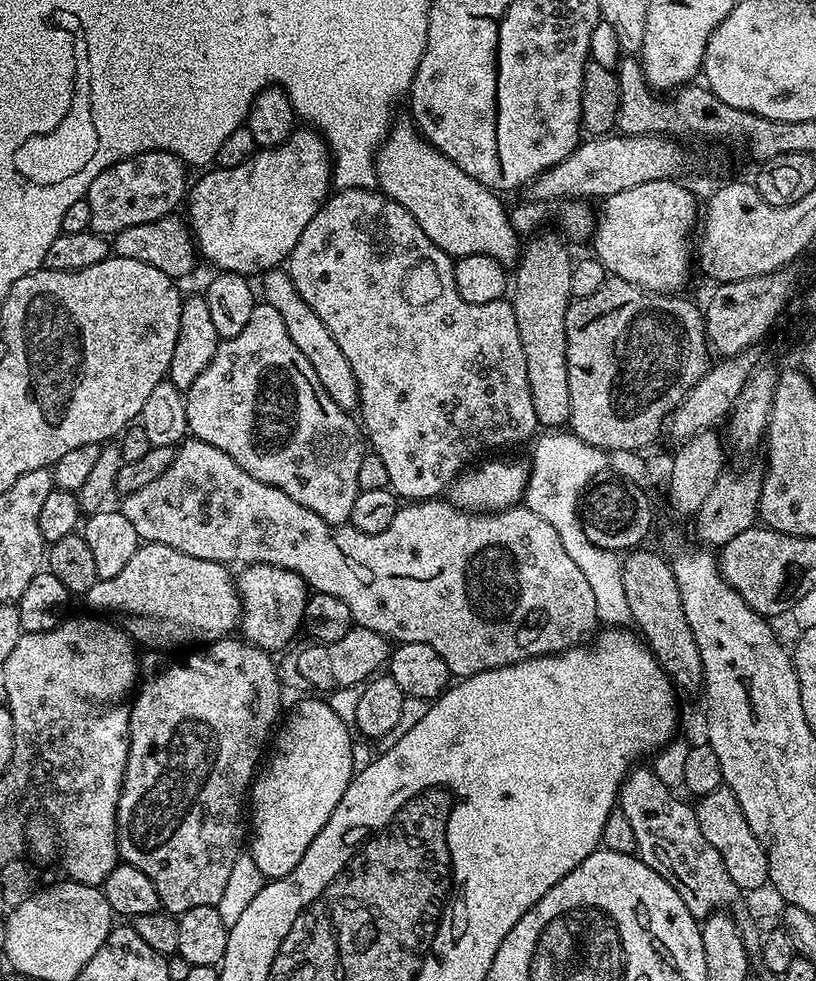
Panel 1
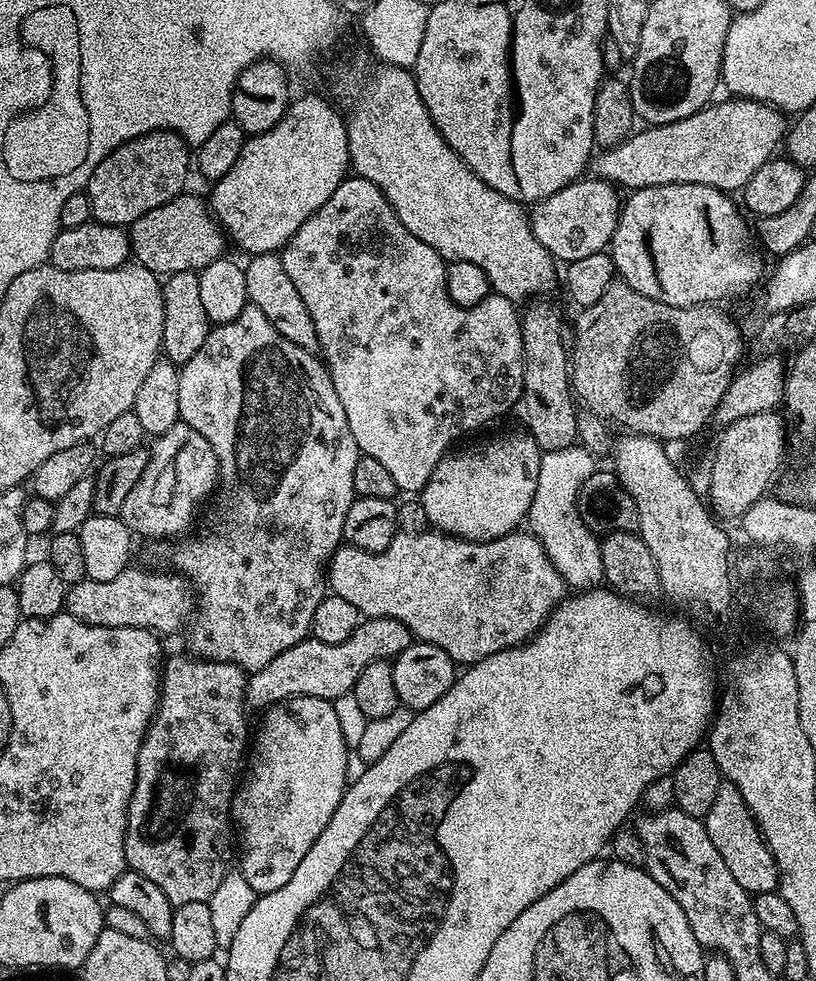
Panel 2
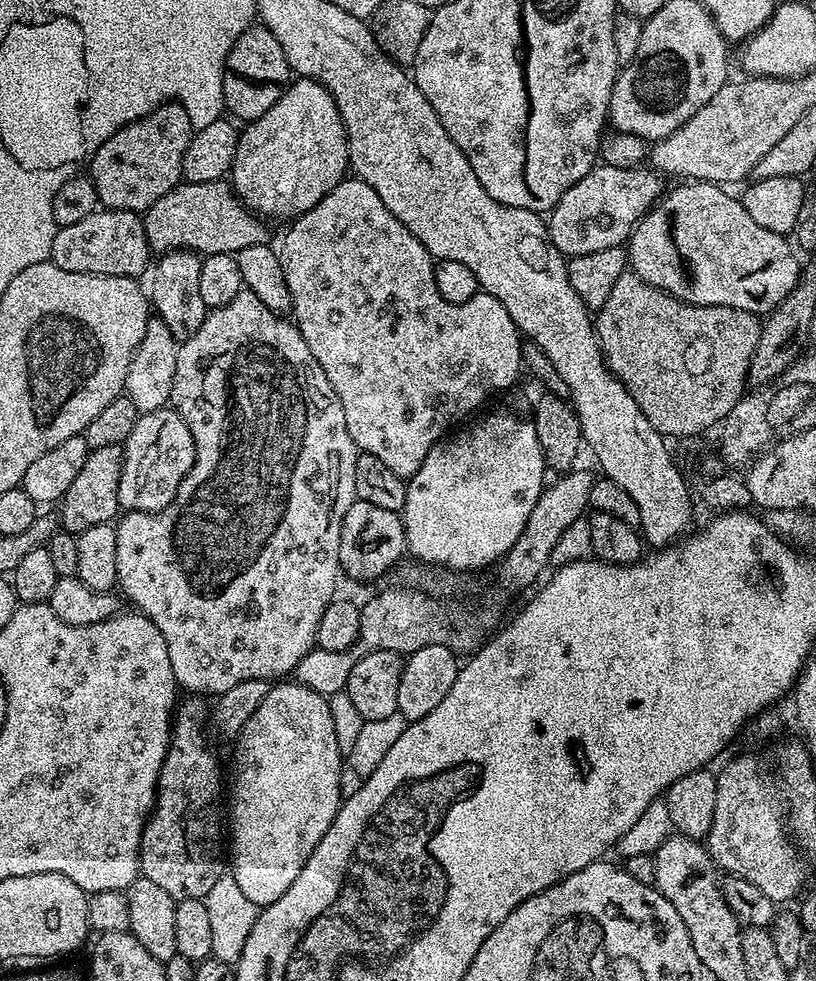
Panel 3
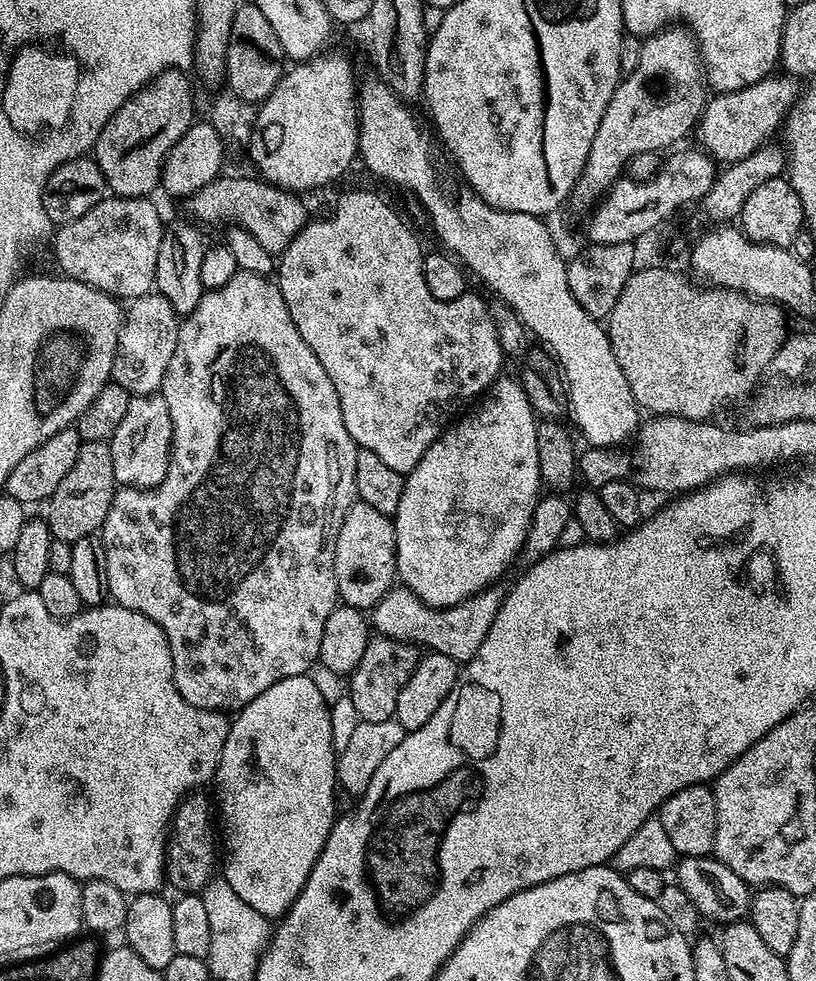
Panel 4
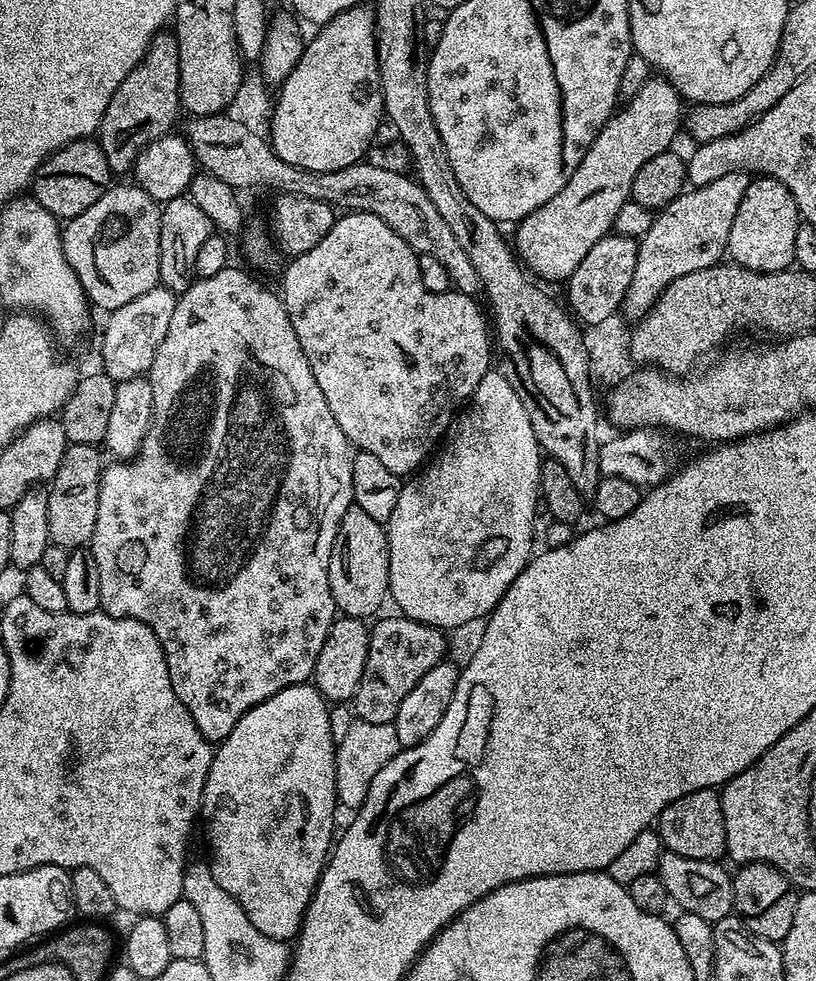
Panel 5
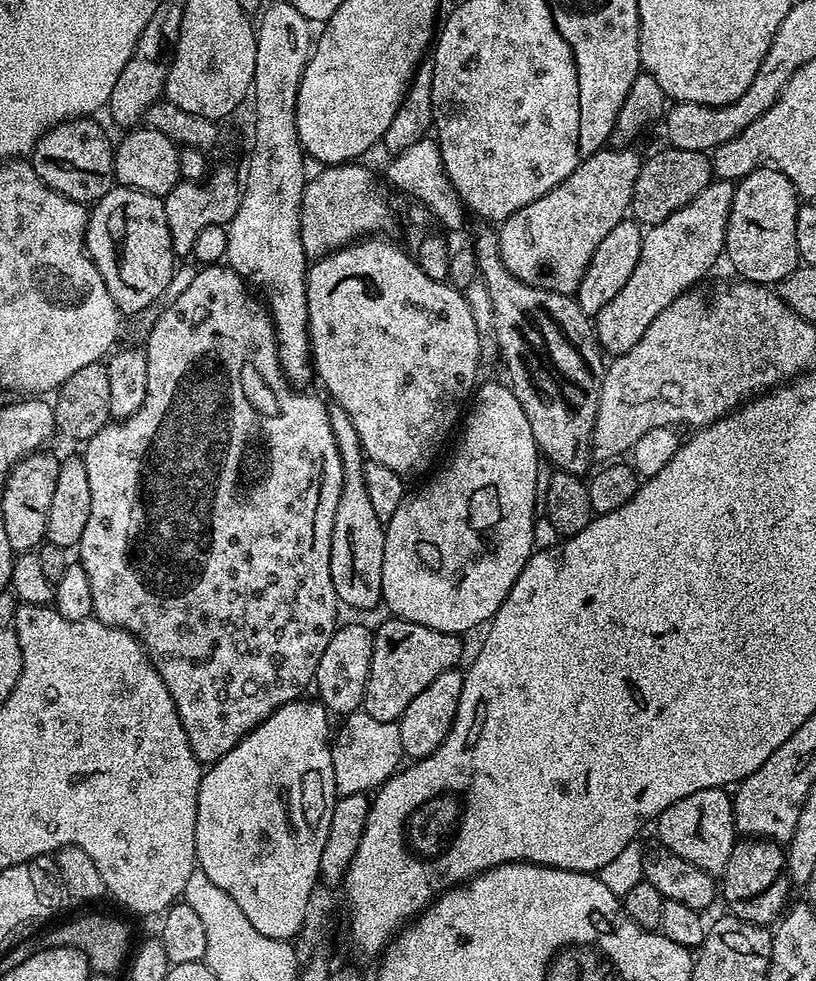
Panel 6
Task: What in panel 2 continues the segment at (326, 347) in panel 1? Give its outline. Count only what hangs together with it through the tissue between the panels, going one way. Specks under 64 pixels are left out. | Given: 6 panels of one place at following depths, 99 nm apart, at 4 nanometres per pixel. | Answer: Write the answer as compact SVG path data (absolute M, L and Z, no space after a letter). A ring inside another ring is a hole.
M275 252L258 254L247 261L244 268L246 274L246 294L249 304L258 306L266 318L270 318L270 326L282 334L282 338L290 338L294 346L302 346L302 350L316 354L321 351L318 330L314 328L314 318L310 318L310 310L306 310L306 302L302 302L294 282L290 282L290 274L282 266L279 255Z

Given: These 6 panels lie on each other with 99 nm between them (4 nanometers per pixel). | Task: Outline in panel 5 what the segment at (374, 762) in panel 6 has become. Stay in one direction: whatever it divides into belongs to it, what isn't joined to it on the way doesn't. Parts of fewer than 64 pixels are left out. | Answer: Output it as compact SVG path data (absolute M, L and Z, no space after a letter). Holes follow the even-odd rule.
M340 702L329 711L330 734L337 741L335 754L335 792L337 801L355 808L364 804L368 797L370 782L382 766L400 750L397 731L388 723L372 723L354 719L347 703Z

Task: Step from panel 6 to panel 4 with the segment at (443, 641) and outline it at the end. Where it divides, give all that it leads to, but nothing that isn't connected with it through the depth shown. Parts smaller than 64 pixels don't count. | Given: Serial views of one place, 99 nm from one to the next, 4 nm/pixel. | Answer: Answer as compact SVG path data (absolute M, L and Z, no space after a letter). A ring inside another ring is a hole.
M376 634L369 639L366 651L362 653L362 662L358 662L356 669L350 673L349 680L352 681L346 688L361 721L386 722L395 717L398 694L402 694L406 678L414 674L414 666L419 662L421 655L421 649L417 645L391 640L389 636Z

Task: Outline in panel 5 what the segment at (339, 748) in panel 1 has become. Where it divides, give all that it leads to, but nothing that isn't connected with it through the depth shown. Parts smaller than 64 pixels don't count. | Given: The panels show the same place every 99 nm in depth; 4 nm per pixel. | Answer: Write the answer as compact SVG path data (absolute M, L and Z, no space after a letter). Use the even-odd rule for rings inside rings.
M315 683L295 684L286 686L286 690L278 690L278 694L266 698L266 702L258 702L258 706L246 710L246 714L242 714L242 718L238 718L234 730L230 730L228 737L219 741L206 778L202 801L202 820L208 823L208 844L212 847L212 860L210 859L212 876L218 882L218 886L222 886L222 890L226 890L226 894L230 894L230 898L234 898L234 902L238 902L238 906L242 906L242 910L246 910L246 918L250 918L250 922L254 922L254 927L262 930L262 934L266 934L266 938L288 942L299 933L300 923L304 920L304 911L308 909L316 883L320 880L322 870L334 847L332 826L334 828L337 823L335 808L338 803L335 792L337 741L333 740L330 734L329 711L329 701L325 700L324 695L316 689Z

